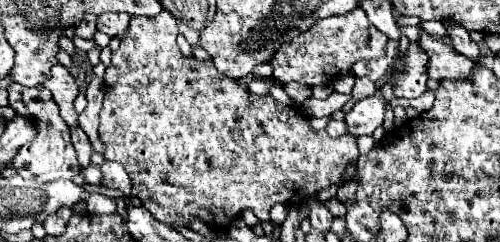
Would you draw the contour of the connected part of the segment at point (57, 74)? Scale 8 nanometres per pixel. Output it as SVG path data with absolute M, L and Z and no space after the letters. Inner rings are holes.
M55 65L51 69L51 79L47 79L47 83L43 83L43 85L53 93L65 123L69 127L77 125L77 113L73 111L73 101L79 93L79 87L77 87L73 75L63 65Z

